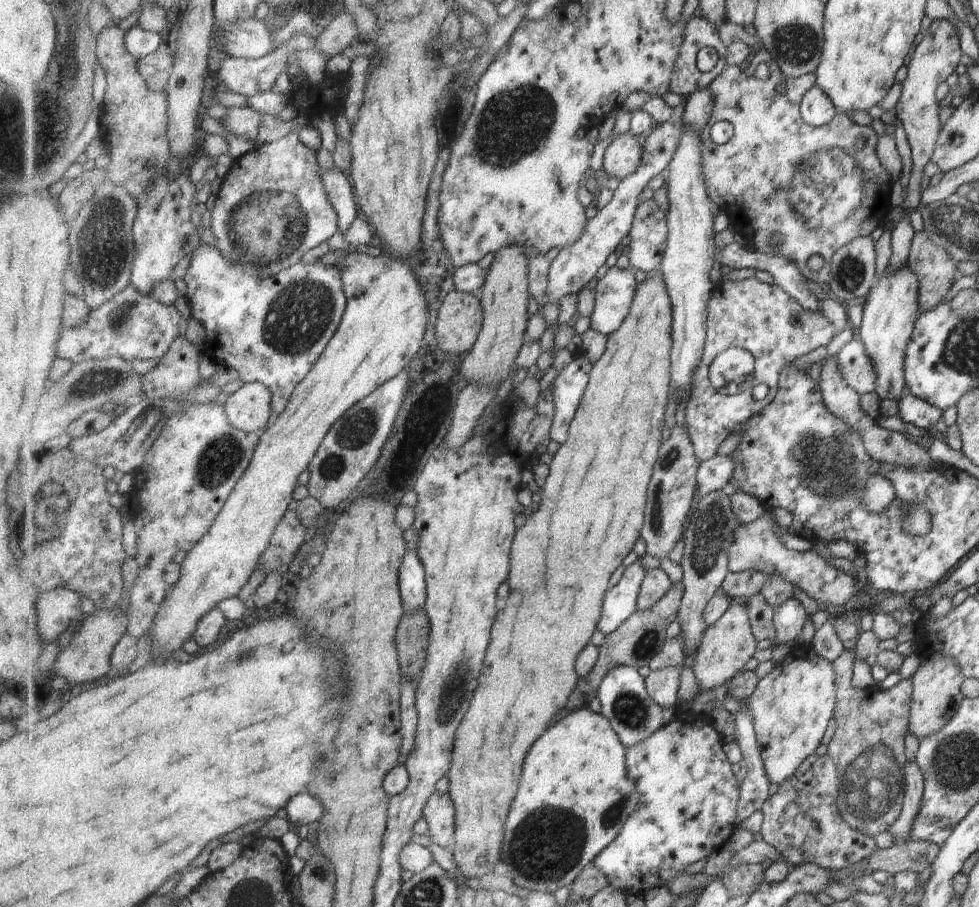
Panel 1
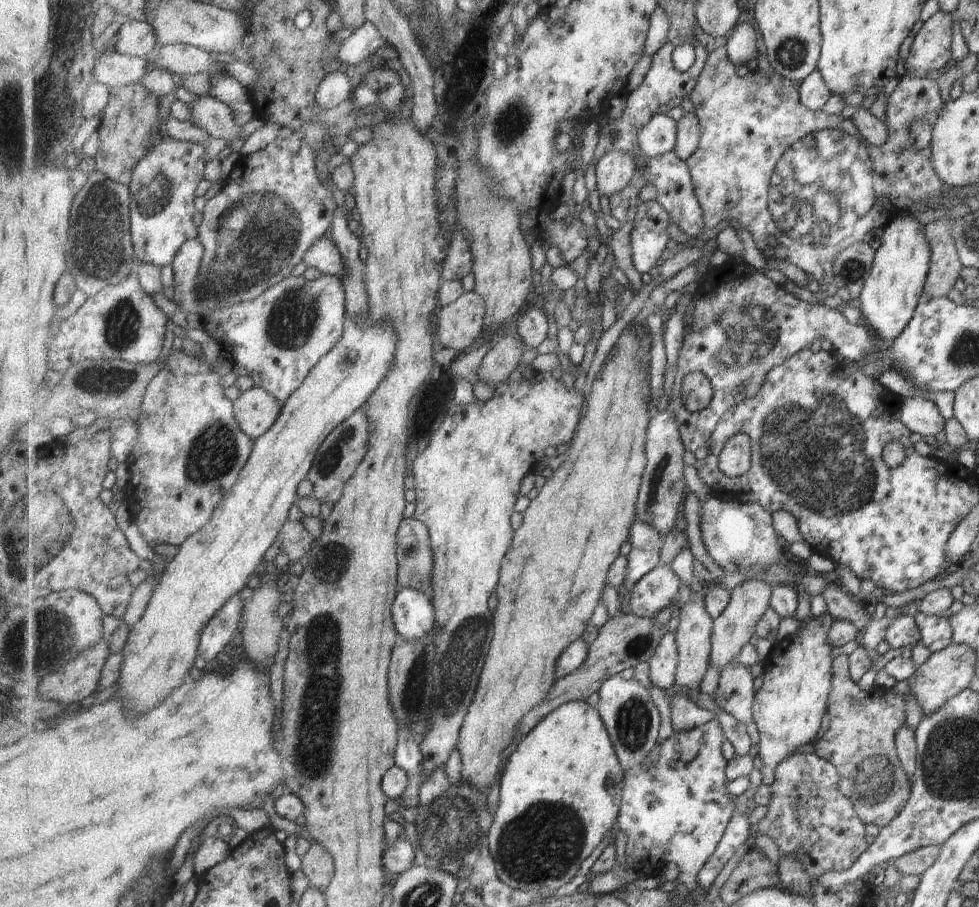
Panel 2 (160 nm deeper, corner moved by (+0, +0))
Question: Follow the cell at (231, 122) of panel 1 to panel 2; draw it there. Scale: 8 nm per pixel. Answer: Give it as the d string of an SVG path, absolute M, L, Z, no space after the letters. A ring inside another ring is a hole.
M210 96L198 97L190 104L193 110L191 123L204 130L210 138L222 138L227 142L233 142L234 151L243 148L243 143L248 136L240 133L243 124L237 124L233 119L233 112L228 104L224 104Z

